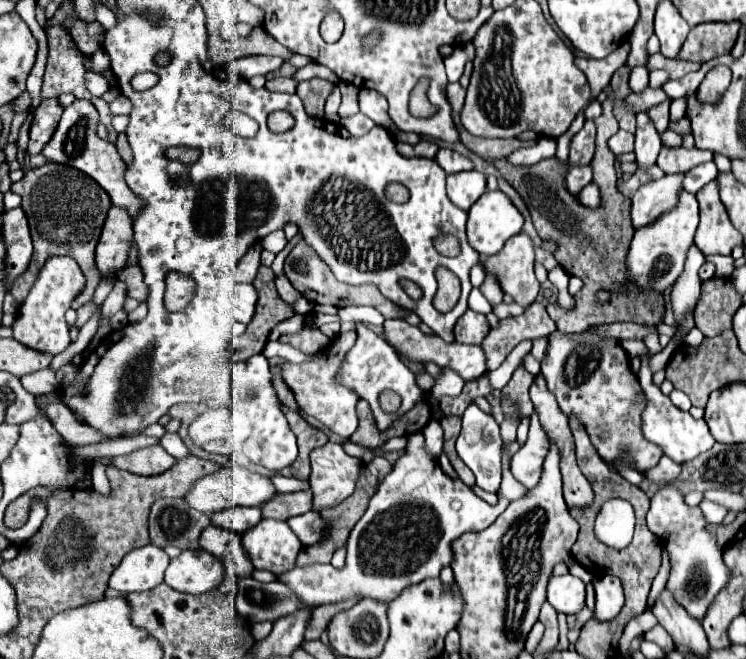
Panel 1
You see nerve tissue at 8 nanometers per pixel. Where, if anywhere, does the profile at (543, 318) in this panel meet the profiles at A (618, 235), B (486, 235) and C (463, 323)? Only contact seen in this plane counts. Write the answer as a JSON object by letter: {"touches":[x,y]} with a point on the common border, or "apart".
{"A":{"touches":[551,318]},"B":"apart","C":{"touches":[484,336]}}

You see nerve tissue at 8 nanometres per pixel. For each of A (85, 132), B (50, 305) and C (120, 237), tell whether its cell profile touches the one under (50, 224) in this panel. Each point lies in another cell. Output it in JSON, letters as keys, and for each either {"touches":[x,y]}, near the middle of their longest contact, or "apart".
{"A":{"touches":[88,175]},"B":{"touches":[76,263]},"C":{"touches":[97,243]}}

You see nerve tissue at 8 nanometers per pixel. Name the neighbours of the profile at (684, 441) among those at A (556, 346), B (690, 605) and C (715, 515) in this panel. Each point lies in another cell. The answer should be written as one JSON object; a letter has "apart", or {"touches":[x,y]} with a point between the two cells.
{"A":{"touches":[640,418]},"B":{"touches":[672,459]},"C":"apart"}

